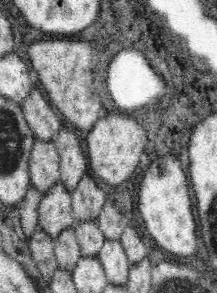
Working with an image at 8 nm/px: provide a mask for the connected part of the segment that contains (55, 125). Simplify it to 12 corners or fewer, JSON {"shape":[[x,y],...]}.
{"shape":[[36,85],[20,106],[33,135],[51,140],[63,126]]}

